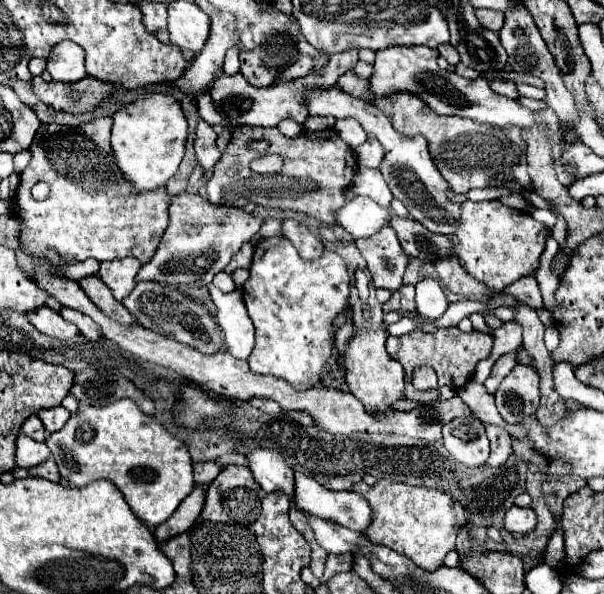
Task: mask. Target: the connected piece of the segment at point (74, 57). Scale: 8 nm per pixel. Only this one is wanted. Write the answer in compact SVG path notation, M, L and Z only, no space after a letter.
M71 41L57 43L47 57L47 71L51 73L53 81L59 83L75 83L83 79L87 75L83 49Z

